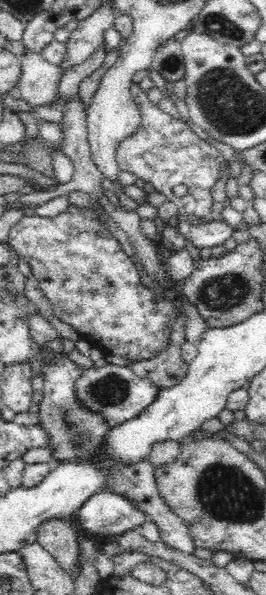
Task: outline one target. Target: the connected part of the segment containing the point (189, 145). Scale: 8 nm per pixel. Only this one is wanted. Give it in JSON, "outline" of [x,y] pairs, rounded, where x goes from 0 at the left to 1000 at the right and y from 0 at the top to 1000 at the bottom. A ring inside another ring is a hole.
{"outline":[[[515,139],[492,143],[489,153],[496,166],[530,192],[530,207],[523,217],[500,227],[477,229],[477,234],[466,234],[436,247],[444,282],[451,287],[489,287],[523,301],[571,308],[594,323],[624,328],[632,338],[665,345],[677,361],[737,361],[752,366],[789,361],[793,348],[805,343],[793,318],[831,301],[831,286],[823,284],[831,284],[838,272],[850,272],[846,264],[801,244],[789,244],[778,235],[748,232],[680,197],[662,200],[598,183],[594,176],[568,173],[556,160],[526,150]],[[658,311],[695,311],[703,324],[684,331],[665,331],[665,328],[650,326]]]}

